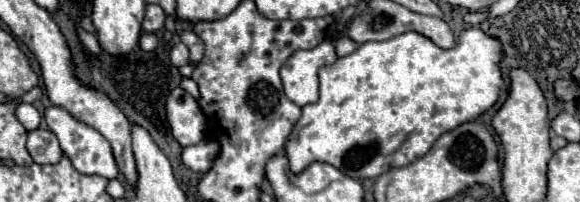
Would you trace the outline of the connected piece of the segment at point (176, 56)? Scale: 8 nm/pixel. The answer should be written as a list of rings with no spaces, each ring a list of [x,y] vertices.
[[[177,43],[173,49],[171,49],[171,63],[175,67],[183,67],[189,63],[189,51],[183,43]]]

